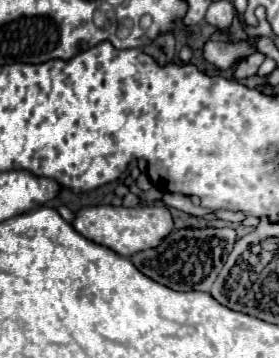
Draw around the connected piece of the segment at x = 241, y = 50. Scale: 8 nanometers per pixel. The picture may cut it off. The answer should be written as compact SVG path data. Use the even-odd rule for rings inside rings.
M249 39L249 43L229 43L229 41L207 41L203 45L203 57L213 63L219 69L229 69L235 65L237 57L247 57L255 53L255 45L253 39Z

